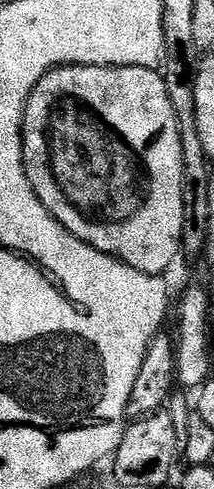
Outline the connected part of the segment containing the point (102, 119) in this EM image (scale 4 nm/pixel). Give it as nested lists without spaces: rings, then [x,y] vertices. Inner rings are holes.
[[[61,66],[52,69],[38,83],[26,105],[26,115],[22,121],[22,147],[24,148],[24,168],[40,204],[72,232],[84,244],[96,248],[124,264],[136,268],[136,272],[165,275],[169,265],[181,248],[181,232],[184,228],[184,192],[182,191],[182,156],[180,128],[177,126],[176,112],[169,99],[168,88],[163,75],[157,69],[148,67],[94,67]]]

